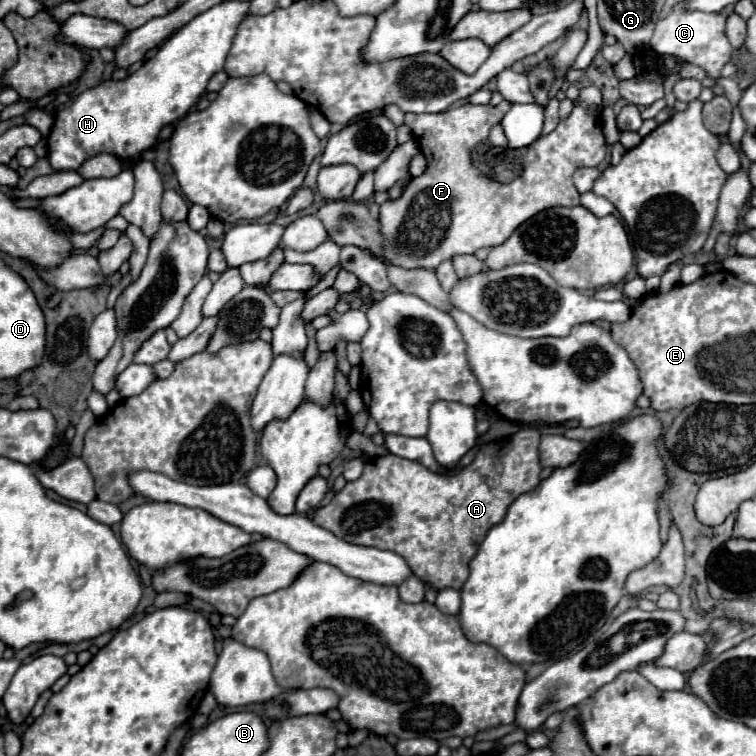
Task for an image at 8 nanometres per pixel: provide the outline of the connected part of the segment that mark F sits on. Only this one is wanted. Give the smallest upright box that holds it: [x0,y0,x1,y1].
[380,85,608,269]

